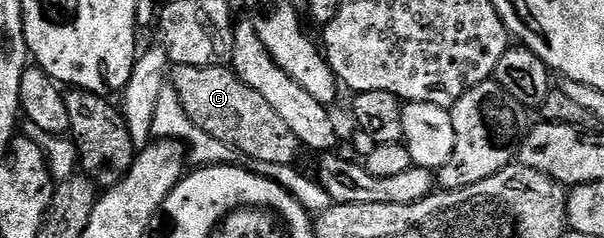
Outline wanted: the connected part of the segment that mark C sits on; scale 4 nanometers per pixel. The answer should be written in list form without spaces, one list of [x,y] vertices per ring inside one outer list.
[[[173,66],[171,85],[178,93],[183,112],[215,140],[255,160],[285,165],[297,162],[297,153],[302,153],[303,147],[295,132],[287,128],[287,120],[255,88],[243,84],[229,66]]]

